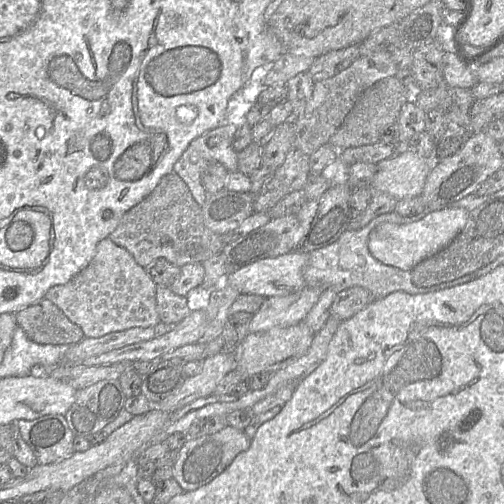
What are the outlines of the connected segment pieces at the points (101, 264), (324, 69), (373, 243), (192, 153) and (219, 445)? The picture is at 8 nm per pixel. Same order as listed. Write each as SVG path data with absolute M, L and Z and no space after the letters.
M107 237L98 243L94 258L84 270L68 283L50 288L44 298L56 305L71 322L78 325L85 338L99 338L113 332L157 325L160 317L156 310L156 287L146 268L138 265L126 249Z
M359 45L327 52L314 59L308 74L314 82L332 78L348 68L358 57L360 57Z
M445 208L433 211L419 221L408 224L385 222L369 234L368 248L374 258L385 265L411 271L425 259L447 247L465 227L468 213L465 208Z
M224 122L204 133L189 144L174 165L173 171L186 183L200 206L207 199L202 173L209 164L220 163L228 172L238 171L237 152L232 146L236 130L237 126Z
M227 426L211 435L193 438L179 450L178 459L174 465L174 479L184 491L196 490L220 475L241 452L251 445L251 439L244 431Z

